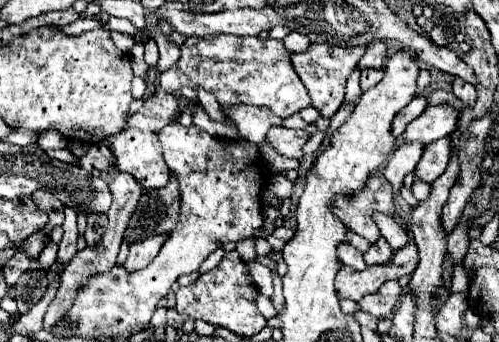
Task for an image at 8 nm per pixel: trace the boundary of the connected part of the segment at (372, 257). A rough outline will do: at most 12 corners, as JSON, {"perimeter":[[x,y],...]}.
{"perimeter":[[379,239],[365,253],[367,265],[387,265],[393,251],[385,239]]}

